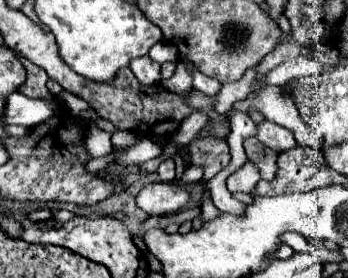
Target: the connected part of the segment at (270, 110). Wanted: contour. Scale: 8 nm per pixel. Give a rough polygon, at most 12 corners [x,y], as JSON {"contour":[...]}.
{"contour":[[264,86],[244,98],[232,112],[264,114],[288,128],[298,146],[323,148],[304,126],[290,94],[280,86]]}

